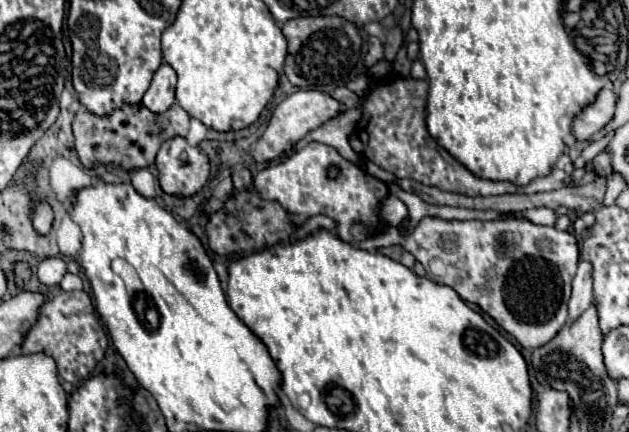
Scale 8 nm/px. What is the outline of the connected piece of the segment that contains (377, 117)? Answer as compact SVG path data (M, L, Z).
M394 77L382 83L376 83L364 101L364 115L358 121L358 135L366 147L364 157L382 167L384 171L394 173L396 177L410 177L424 185L434 185L442 191L454 191L462 195L504 195L504 193L536 193L536 191L554 191L570 183L570 175L562 169L552 169L546 177L536 177L526 187L514 185L510 181L490 181L480 179L470 173L460 161L446 161L440 153L440 147L430 137L426 127L426 101L428 101L428 81L414 81L404 77Z

